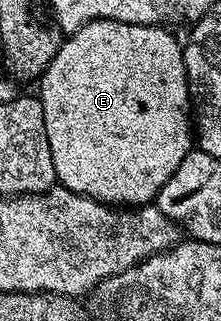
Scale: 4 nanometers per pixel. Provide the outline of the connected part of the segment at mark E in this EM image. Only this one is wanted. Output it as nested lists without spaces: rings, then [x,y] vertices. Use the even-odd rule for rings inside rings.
[[[98,19],[64,38],[63,44],[57,49],[57,57],[53,57],[53,61],[45,68],[37,83],[37,98],[41,101],[45,113],[45,133],[49,137],[49,153],[53,153],[55,178],[62,186],[78,195],[96,199],[99,203],[126,205],[131,209],[158,200],[161,185],[165,185],[165,181],[169,181],[169,177],[177,173],[177,165],[181,165],[181,161],[185,161],[185,157],[193,149],[193,108],[191,91],[187,88],[183,48],[184,44],[180,40],[178,43],[163,25],[122,23],[116,19]]]

